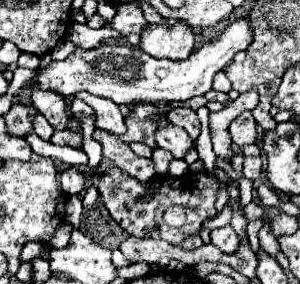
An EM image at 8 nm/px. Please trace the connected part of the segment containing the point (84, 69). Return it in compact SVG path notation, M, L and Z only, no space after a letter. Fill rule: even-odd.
M249 18L233 20L217 40L195 50L187 60L173 62L167 58L153 58L139 48L131 46L107 46L101 44L93 50L77 48L69 58L61 62L51 62L47 68L37 70L25 88L39 84L41 90L57 92L59 96L75 96L77 92L89 92L115 104L133 104L133 102L157 102L157 100L189 100L193 96L203 96L211 90L213 76L223 70L237 52L247 50L253 42L253 28Z

